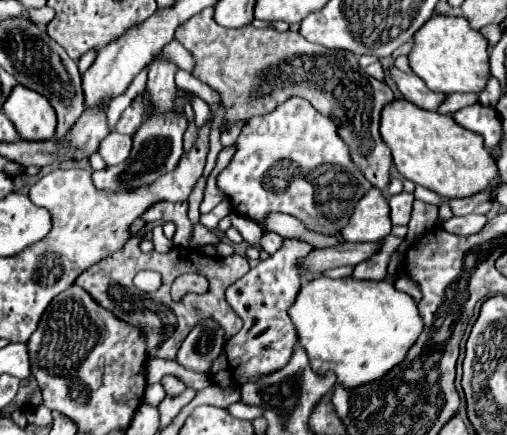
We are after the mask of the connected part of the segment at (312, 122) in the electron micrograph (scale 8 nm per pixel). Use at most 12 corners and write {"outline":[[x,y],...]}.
{"outline":[[294,96],[238,136],[234,212],[336,234],[372,184]]}

